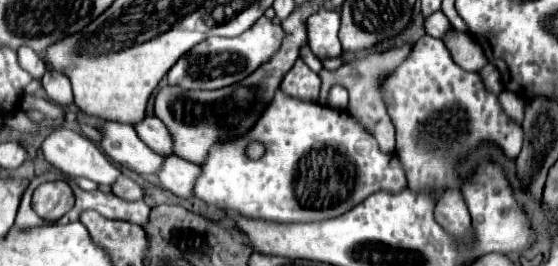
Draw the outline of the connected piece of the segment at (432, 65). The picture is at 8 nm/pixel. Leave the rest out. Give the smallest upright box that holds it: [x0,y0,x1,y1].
[382,35,524,245]

